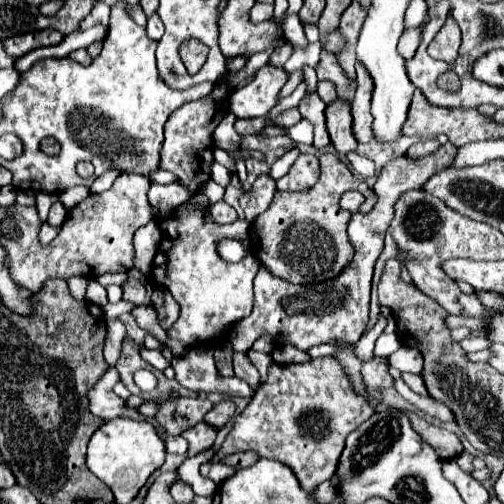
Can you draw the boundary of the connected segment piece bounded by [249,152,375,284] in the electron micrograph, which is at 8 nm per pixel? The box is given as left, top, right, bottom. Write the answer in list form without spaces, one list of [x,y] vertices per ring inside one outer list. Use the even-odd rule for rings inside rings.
[[[329,152],[329,158],[321,162],[321,188],[307,190],[305,198],[291,198],[289,192],[275,190],[273,204],[251,224],[251,252],[273,272],[273,276],[291,284],[313,284],[339,276],[353,260],[353,244],[347,236],[351,212],[343,210],[339,204],[347,190],[357,190],[365,196],[359,212],[371,212],[375,206],[375,192],[365,180],[355,178],[335,152]]]

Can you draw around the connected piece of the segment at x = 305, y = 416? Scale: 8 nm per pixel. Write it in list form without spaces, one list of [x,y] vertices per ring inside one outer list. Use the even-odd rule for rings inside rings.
[[[325,356],[307,364],[273,362],[267,382],[257,388],[245,410],[235,416],[233,430],[211,462],[221,462],[235,452],[255,450],[261,458],[287,464],[301,488],[311,494],[321,482],[333,478],[345,438],[371,416],[373,408],[353,390],[353,382],[337,358]]]

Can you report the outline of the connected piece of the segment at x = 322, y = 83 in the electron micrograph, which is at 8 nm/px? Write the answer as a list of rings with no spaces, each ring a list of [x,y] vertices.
[[[319,80],[319,82],[317,82],[317,92],[319,92],[319,96],[325,100],[325,104],[333,102],[333,98],[337,96],[335,84],[329,82],[329,80]]]

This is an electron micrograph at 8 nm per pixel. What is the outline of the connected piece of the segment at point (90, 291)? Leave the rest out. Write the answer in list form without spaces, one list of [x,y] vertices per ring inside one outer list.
[[[89,280],[89,286],[87,286],[87,296],[85,296],[89,302],[97,304],[97,306],[105,306],[107,304],[107,294],[105,290],[101,290],[101,284],[95,282],[95,280]]]

